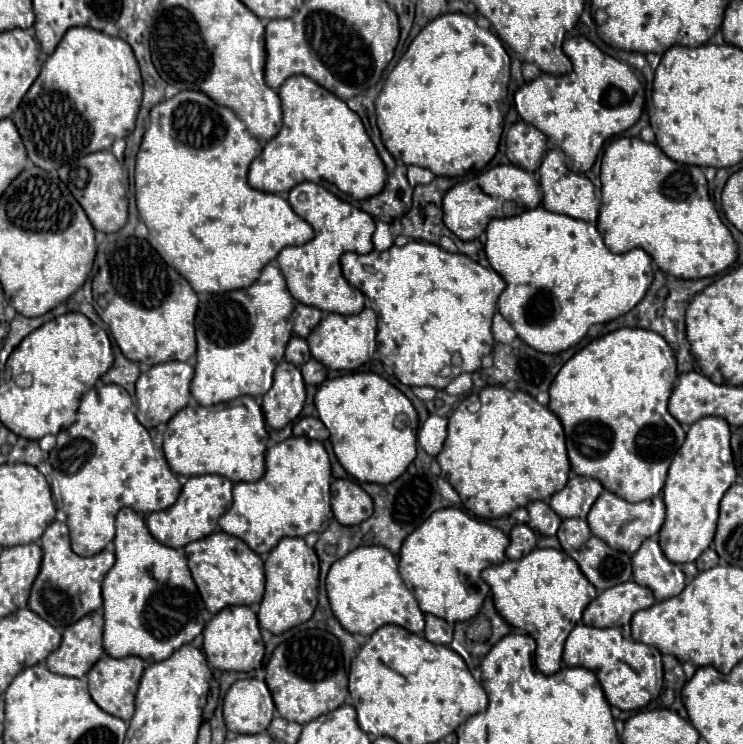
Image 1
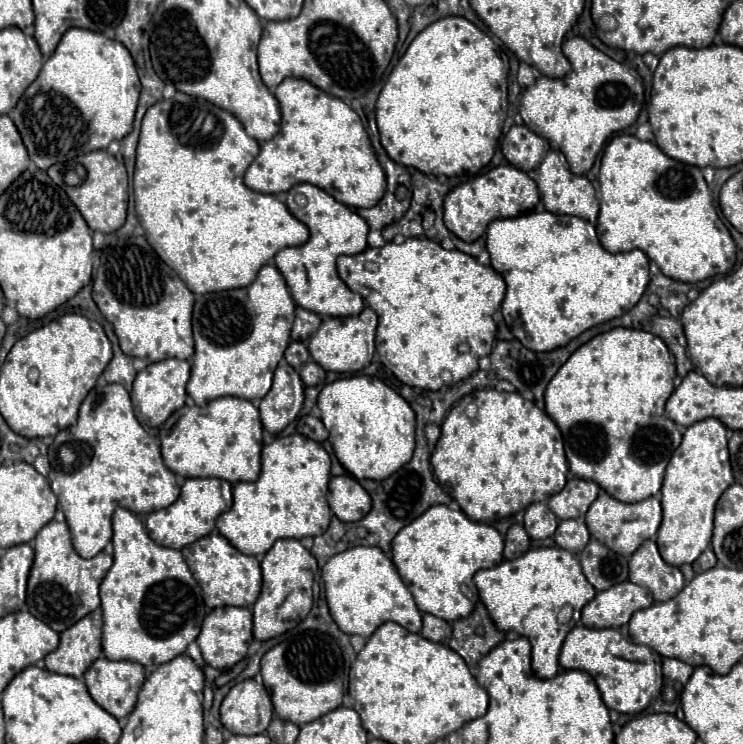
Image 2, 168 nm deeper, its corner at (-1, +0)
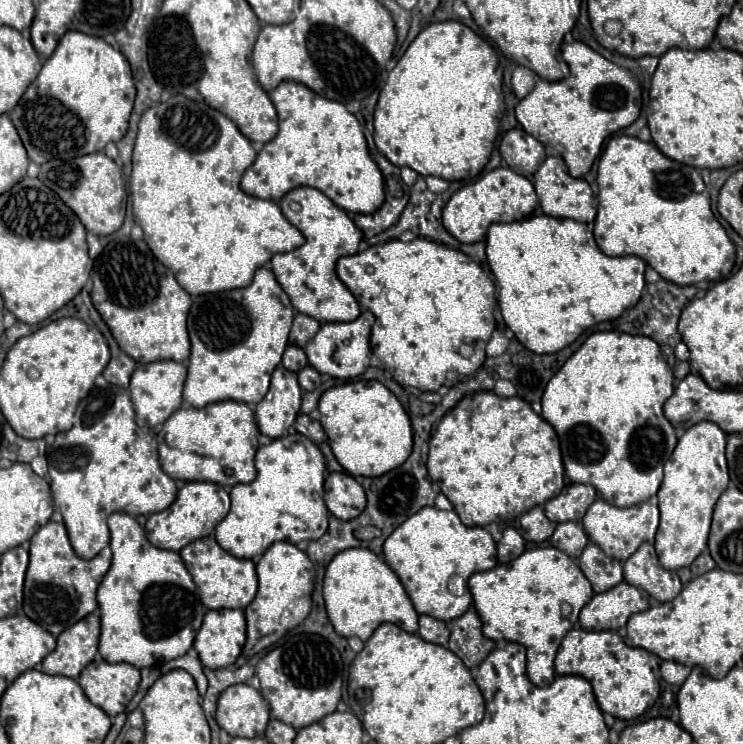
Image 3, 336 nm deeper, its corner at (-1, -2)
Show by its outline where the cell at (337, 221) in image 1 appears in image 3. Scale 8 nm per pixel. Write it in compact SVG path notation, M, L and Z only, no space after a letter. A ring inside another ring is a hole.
M300 186L290 190L280 200L282 214L286 220L296 226L306 242L286 254L274 254L270 264L272 272L282 286L282 290L288 294L292 306L306 316L312 316L320 322L352 322L360 316L360 304L352 296L352 292L340 282L336 276L336 260L340 256L356 254L358 244L362 240L360 230L356 230L356 224L348 218L344 210L340 210L330 198L326 198L320 190Z

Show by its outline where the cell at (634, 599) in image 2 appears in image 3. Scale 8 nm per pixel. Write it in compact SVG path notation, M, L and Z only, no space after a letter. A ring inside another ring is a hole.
M620 582L618 586L596 594L580 612L584 630L618 630L636 612L648 608L648 594L636 586Z

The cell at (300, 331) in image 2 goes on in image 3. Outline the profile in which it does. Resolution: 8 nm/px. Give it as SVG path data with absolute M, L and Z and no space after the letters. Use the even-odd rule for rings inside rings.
M296 314L294 316L294 324L292 324L292 332L290 332L290 344L304 348L308 344L308 340L316 334L316 330L320 328L320 322L306 316L306 314Z

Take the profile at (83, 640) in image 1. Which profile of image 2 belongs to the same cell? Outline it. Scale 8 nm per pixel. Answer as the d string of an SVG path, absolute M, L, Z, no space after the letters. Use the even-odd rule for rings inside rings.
M98 608L98 610L90 612L80 622L76 622L74 626L66 628L60 634L60 646L46 656L46 668L50 672L56 672L56 674L66 674L66 676L82 678L86 668L102 654L100 640L102 640L102 610Z

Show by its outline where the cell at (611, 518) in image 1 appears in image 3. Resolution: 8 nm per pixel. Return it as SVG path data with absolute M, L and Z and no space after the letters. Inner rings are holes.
M598 498L584 514L582 524L584 524L588 538L596 546L600 546L604 550L604 554L624 562L630 554L636 552L636 548L642 542L654 542L654 534L658 528L658 516L660 514L658 514L658 506L654 500L648 500L638 506L630 506L630 508L616 508L616 506L610 506L608 502L604 502L602 498Z

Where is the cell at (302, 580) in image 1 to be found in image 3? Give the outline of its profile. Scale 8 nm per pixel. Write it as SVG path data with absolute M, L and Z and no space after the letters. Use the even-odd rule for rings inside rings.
M274 542L256 564L258 574L258 592L256 598L244 608L246 614L246 644L242 648L240 662L246 662L260 650L278 642L288 630L296 628L306 620L312 608L312 580L314 564L306 552L298 550L290 542Z

